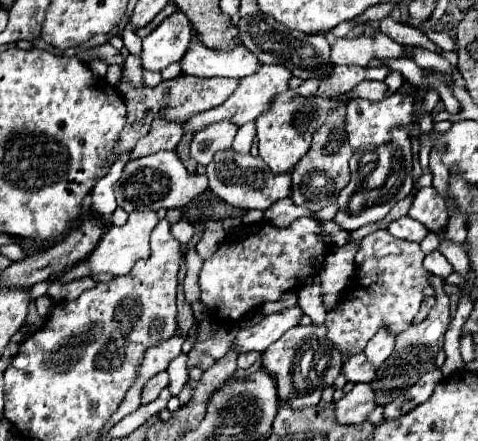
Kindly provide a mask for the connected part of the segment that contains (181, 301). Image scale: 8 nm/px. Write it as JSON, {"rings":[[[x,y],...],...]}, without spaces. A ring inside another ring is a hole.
{"rings":[[[179,283],[179,287],[177,287],[177,309],[179,309],[179,313],[177,313],[179,331],[181,331],[181,335],[187,335],[195,317],[193,317],[193,311],[191,311],[191,303],[187,303],[187,299],[183,295],[183,283]]]}

